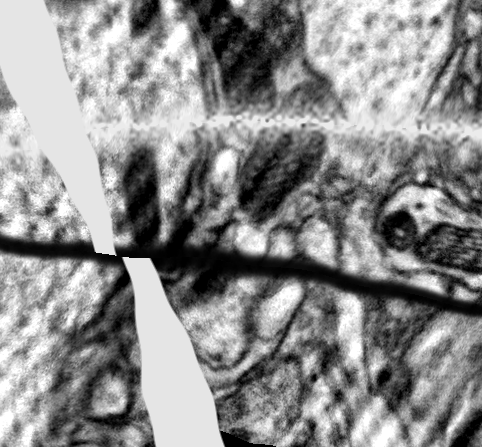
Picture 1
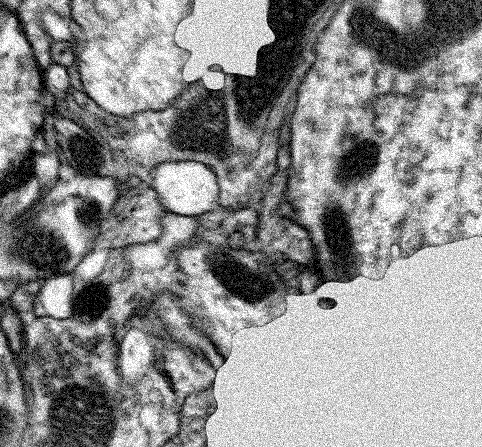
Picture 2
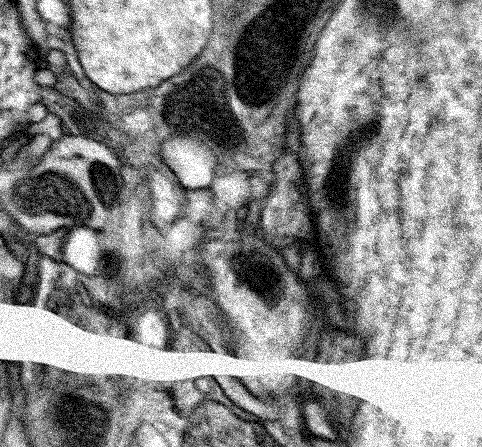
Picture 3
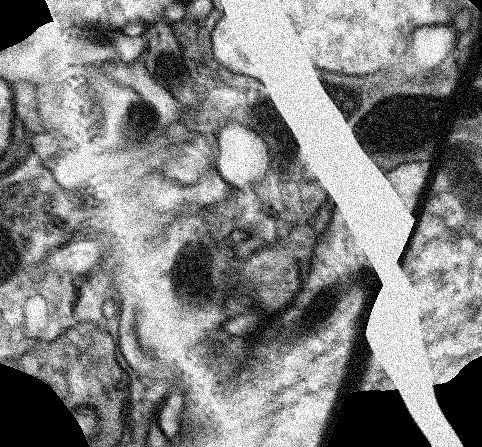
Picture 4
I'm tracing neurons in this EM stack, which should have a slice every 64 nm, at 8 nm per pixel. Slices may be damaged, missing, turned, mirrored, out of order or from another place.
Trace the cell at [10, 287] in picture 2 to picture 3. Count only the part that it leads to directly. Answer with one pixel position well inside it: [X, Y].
[0, 221]

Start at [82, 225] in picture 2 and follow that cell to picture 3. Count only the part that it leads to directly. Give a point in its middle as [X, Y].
[80, 182]

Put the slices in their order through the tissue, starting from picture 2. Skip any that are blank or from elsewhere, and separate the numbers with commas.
2, 4, 3, 1

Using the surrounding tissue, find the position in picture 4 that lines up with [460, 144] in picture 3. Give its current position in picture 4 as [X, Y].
[437, 309]

